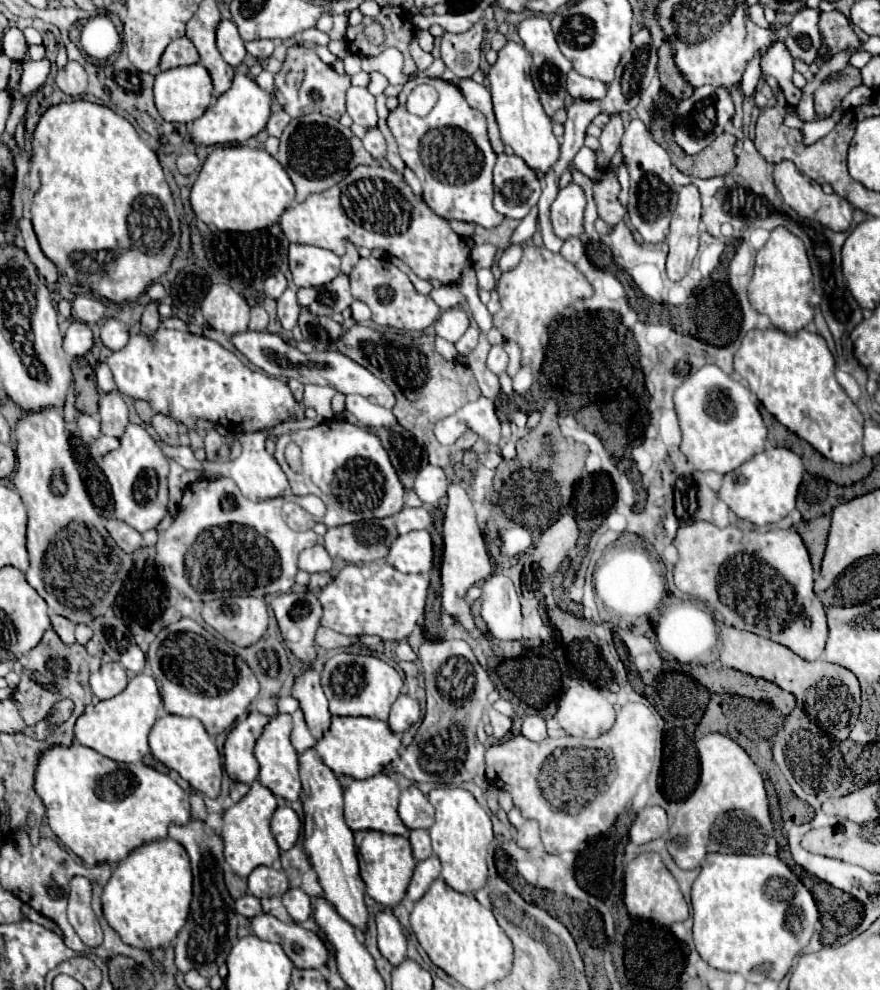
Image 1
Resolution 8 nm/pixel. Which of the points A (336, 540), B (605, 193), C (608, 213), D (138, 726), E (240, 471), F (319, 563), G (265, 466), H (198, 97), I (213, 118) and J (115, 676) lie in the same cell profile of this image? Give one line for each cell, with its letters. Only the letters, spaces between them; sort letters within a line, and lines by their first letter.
A
B C
D
E G
F
H
I
J

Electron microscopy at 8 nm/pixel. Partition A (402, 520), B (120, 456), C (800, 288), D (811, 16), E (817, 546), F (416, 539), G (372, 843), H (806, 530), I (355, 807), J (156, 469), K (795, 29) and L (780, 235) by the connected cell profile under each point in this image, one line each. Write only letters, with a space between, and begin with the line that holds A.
A
B J
C L
D K
E H
F
G
I

